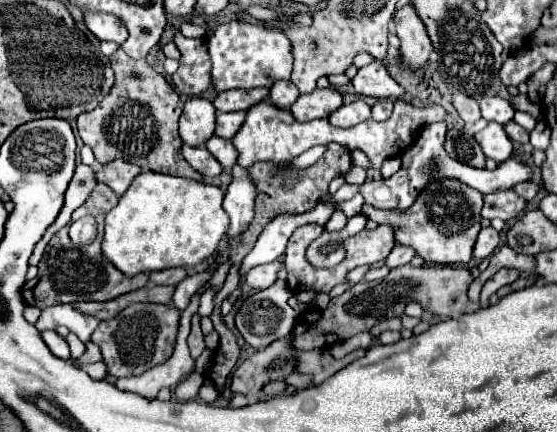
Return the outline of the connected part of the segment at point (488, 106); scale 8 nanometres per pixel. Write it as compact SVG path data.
M483 97L479 101L481 105L481 113L483 113L483 119L487 121L495 121L495 123L507 123L513 119L513 107L509 105L509 101L501 99L501 97Z

